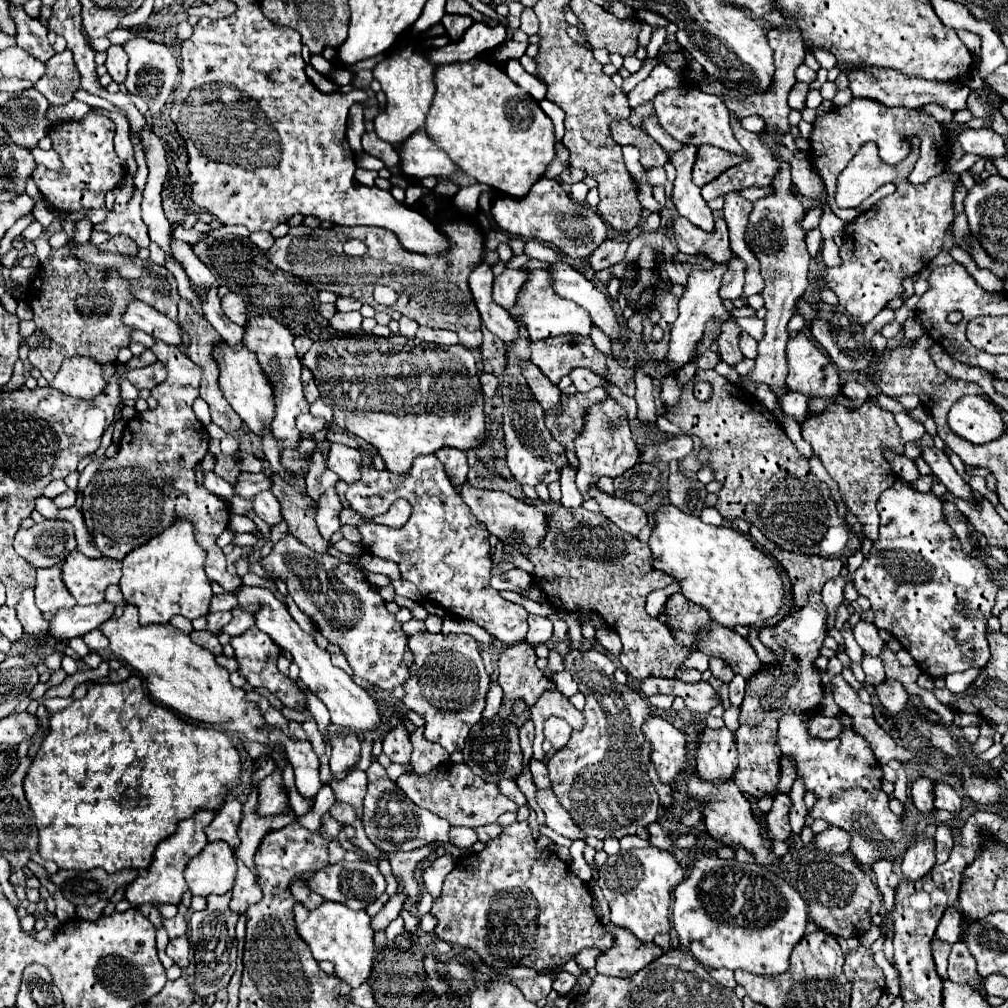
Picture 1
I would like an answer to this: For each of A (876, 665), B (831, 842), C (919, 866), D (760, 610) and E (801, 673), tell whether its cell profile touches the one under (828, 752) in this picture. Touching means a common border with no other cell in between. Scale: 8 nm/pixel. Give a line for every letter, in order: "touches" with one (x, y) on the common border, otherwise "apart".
A: apart
B: touches (844, 831)
C: touches (911, 844)
D: apart
E: touches (778, 727)

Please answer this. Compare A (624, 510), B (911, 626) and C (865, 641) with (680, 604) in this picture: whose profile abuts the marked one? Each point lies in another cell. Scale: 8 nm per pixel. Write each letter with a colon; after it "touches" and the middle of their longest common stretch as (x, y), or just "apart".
A: apart
B: apart
C: apart

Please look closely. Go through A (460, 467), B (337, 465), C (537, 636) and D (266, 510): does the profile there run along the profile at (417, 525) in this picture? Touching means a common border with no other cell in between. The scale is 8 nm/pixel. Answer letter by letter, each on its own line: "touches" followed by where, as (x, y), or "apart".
A: touches (445, 472)
B: touches (360, 468)
C: touches (528, 627)
D: apart

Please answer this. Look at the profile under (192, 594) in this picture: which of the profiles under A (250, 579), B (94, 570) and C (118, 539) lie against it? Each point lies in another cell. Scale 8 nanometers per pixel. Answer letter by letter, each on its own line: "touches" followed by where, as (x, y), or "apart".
A: apart
B: touches (121, 572)
C: touches (194, 539)

